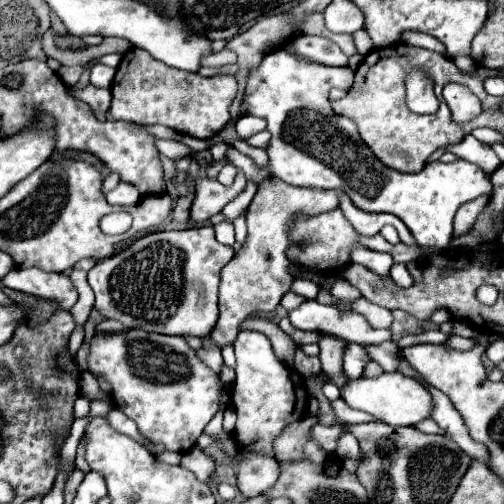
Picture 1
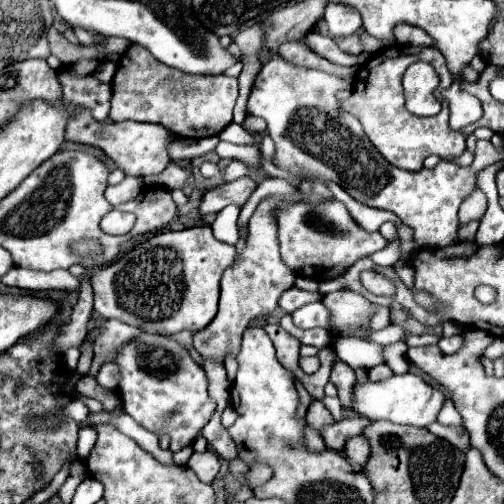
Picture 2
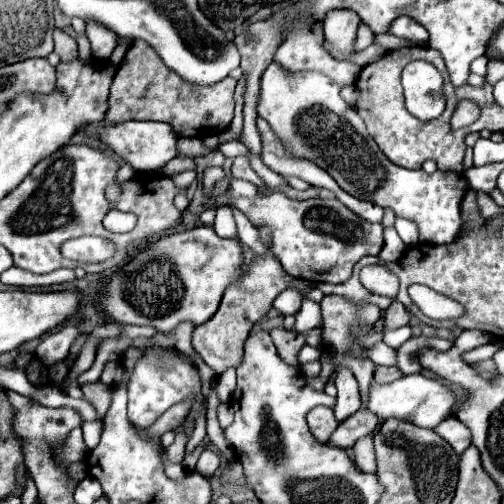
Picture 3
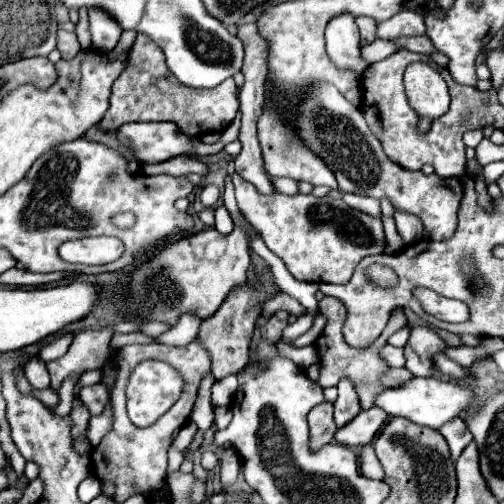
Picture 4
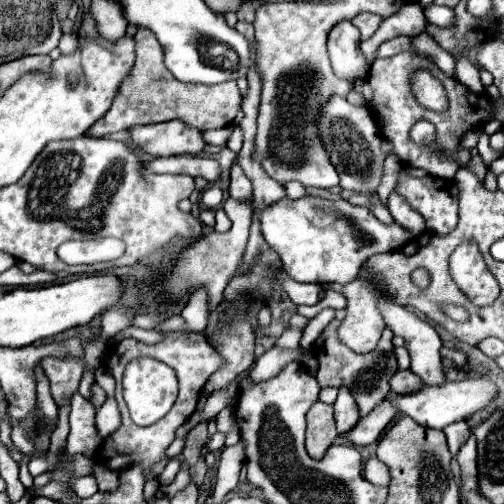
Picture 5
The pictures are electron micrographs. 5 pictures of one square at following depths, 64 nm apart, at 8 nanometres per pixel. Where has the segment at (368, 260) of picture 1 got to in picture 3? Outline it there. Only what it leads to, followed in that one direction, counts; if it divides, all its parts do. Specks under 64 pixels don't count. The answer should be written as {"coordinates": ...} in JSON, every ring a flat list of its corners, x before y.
{"coordinates":[[394,226,386,228,384,230,384,248,382,248,382,252,378,256,384,262,390,262,390,260,400,260,404,252,406,252,406,244,400,240,396,228]]}

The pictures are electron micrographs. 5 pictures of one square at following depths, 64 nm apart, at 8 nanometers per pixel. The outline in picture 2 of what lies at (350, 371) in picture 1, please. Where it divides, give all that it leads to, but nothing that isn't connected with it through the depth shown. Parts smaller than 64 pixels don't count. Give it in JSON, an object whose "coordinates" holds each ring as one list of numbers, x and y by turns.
{"coordinates":[[338,337,334,347,338,351,338,358,346,364,350,364,354,370,356,368,372,368,376,364,384,364,382,356,382,346,380,344,370,344,366,340,353,337]]}

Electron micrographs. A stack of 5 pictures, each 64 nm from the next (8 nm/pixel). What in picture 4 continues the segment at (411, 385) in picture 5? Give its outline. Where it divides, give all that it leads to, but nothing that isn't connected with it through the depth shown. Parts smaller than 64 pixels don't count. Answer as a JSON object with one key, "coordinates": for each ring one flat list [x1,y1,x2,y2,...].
{"coordinates":[[392,368,386,372,386,376,382,376,382,384,386,388,398,388,406,382,410,382,414,376,410,376,410,372,406,368]]}

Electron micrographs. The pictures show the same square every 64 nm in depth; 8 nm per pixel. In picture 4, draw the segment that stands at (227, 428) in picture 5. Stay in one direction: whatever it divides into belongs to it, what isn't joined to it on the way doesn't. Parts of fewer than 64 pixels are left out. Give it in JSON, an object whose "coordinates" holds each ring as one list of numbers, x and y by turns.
{"coordinates":[[218,407,214,409,214,423,218,430,225,429,233,418,231,407]]}

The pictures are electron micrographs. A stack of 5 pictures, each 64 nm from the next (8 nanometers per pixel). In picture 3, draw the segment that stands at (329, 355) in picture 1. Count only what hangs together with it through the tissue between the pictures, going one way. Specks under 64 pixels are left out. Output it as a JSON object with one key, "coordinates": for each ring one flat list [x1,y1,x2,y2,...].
{"coordinates":[[340,368,336,372,336,382,334,384,338,388,334,414,336,414,338,422,344,422,348,416,358,412,360,406,362,406,360,394,358,394,358,384,356,384,356,378,352,376,352,372,348,368]]}

